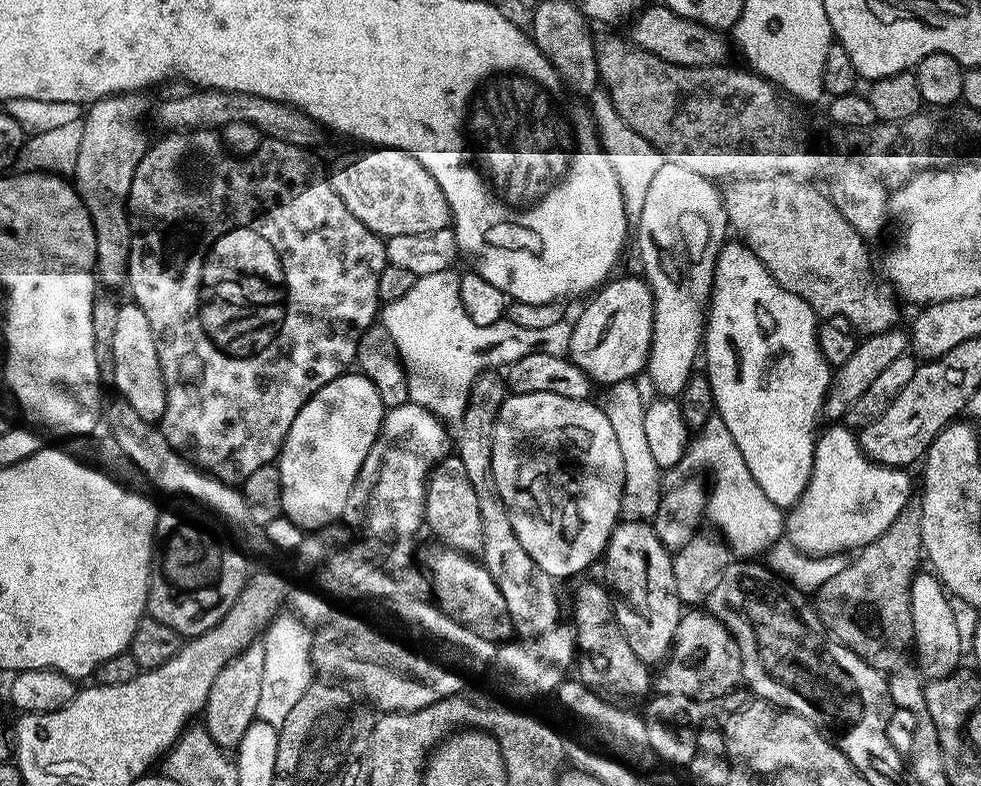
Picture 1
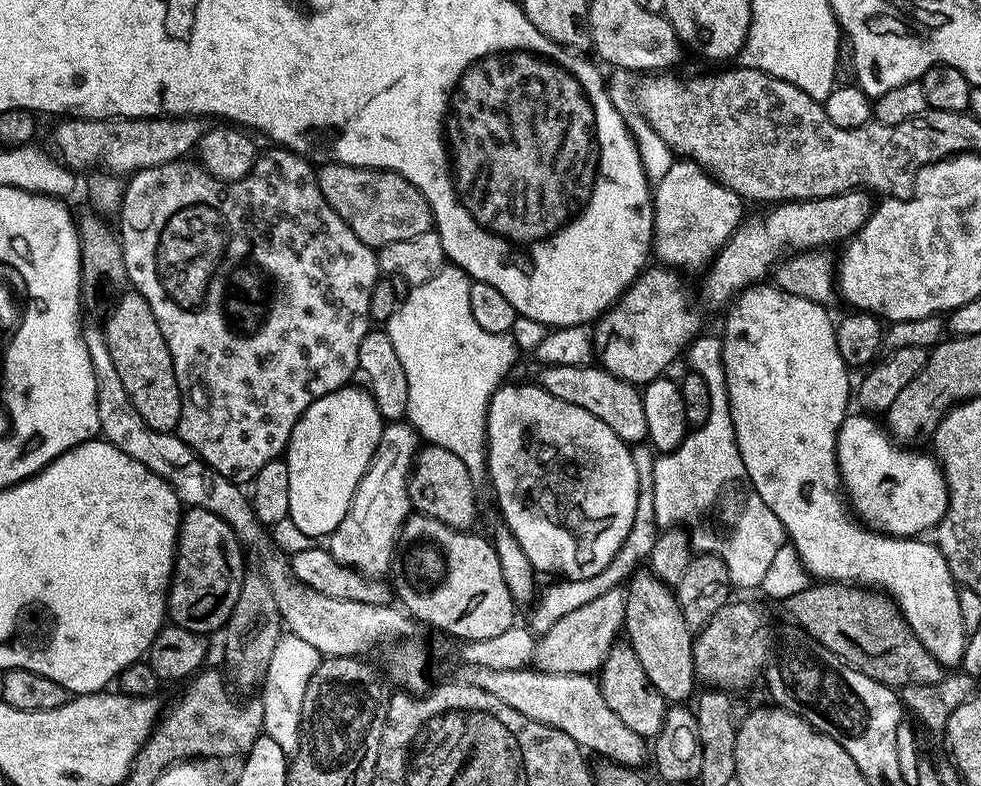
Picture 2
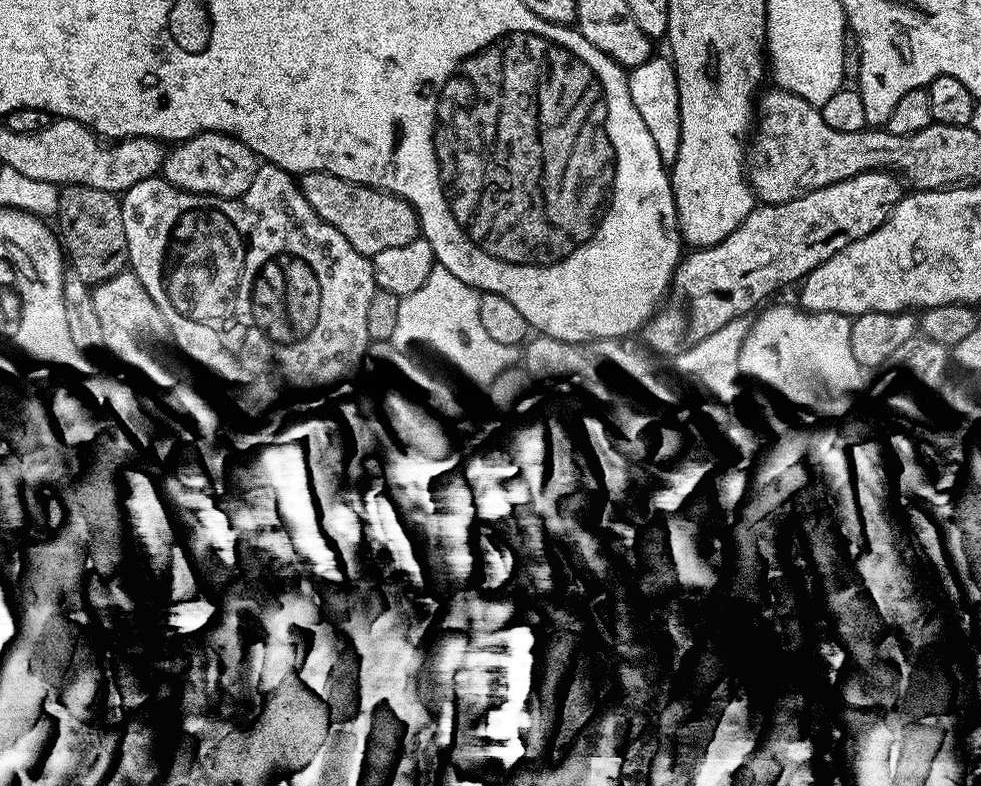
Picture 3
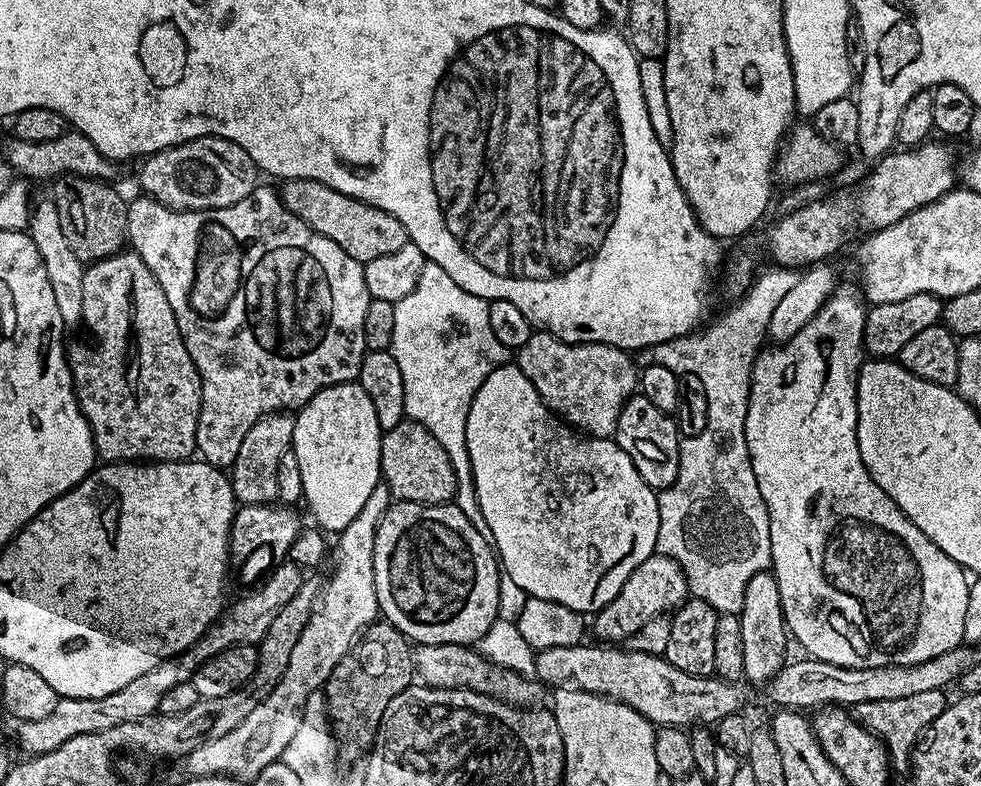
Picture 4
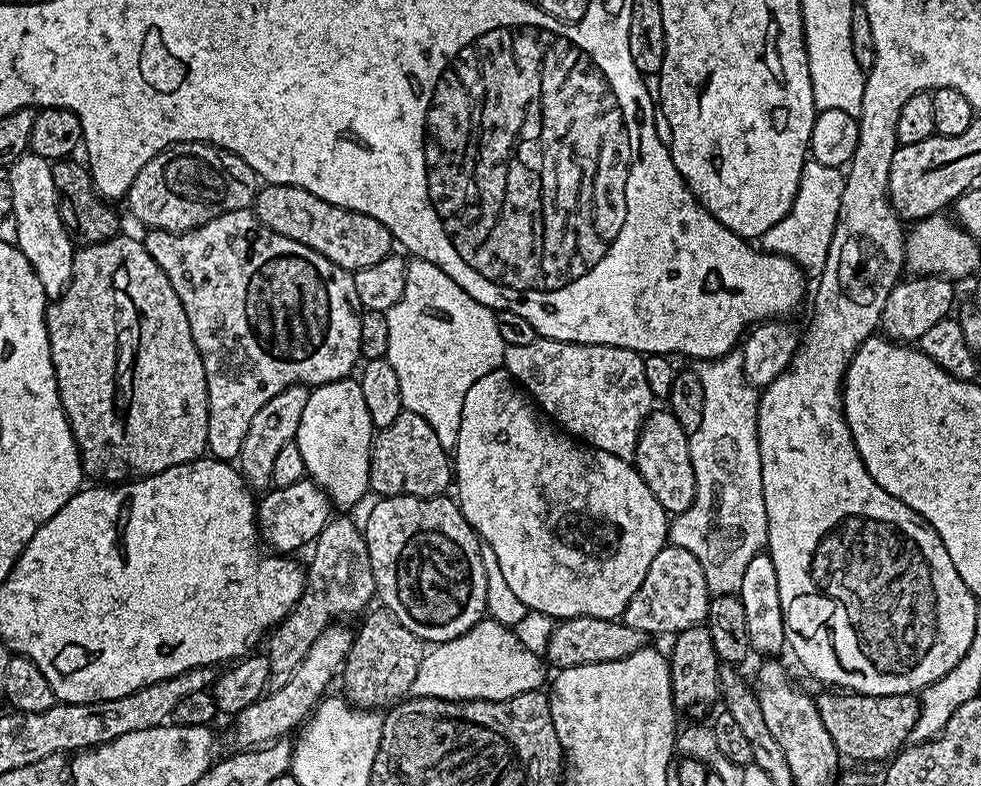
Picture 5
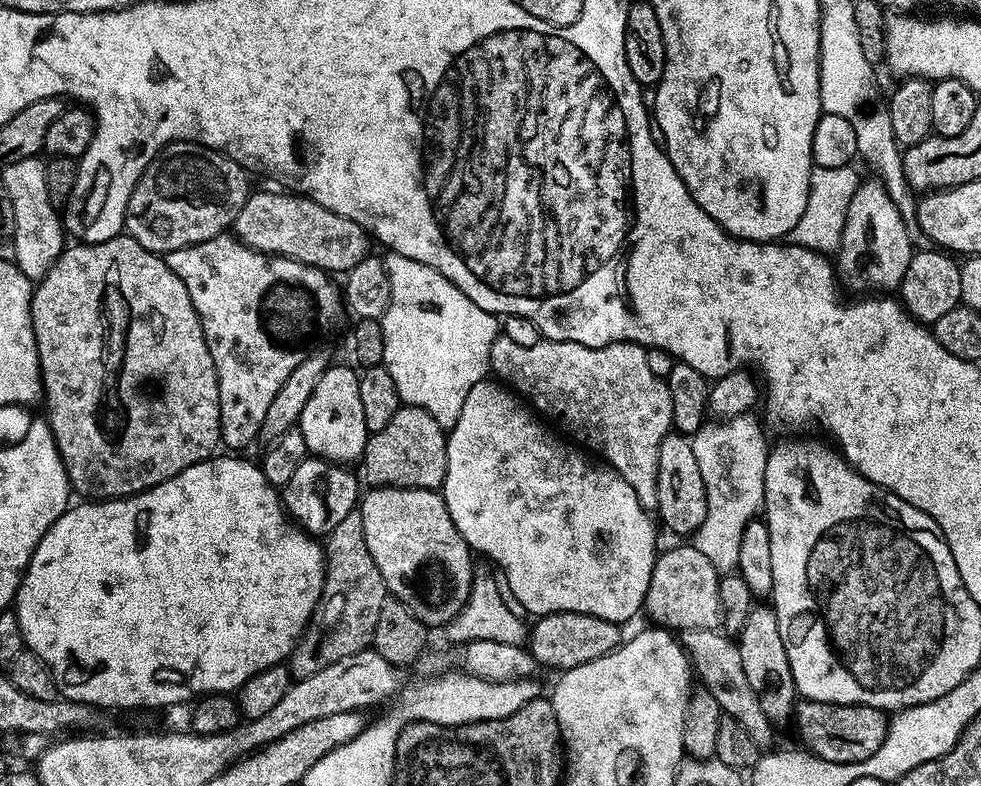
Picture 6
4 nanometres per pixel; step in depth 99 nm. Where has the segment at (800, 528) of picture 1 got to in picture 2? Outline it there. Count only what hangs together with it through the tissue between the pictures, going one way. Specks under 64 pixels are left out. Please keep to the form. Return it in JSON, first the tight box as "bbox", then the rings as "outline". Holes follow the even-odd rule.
{"bbox":[836,414,948,538],"outline":[[[849,414],[844,417],[844,423],[842,427],[838,430],[836,435],[836,466],[840,469],[840,482],[843,488],[843,491],[847,493],[846,500],[850,505],[851,511],[856,513],[859,516],[861,521],[866,522],[867,527],[873,530],[883,530],[888,534],[895,534],[901,538],[912,538],[917,534],[924,534],[924,531],[931,529],[933,526],[939,524],[942,517],[944,517],[944,511],[948,509],[948,487],[946,482],[942,479],[942,473],[940,470],[939,463],[934,462],[931,455],[928,456],[924,452],[916,452],[920,450],[913,450],[908,446],[898,446],[897,441],[893,439],[891,435],[888,435],[881,431],[876,432],[876,424],[871,415],[868,414],[859,414],[860,416],[855,416],[855,414]]]}

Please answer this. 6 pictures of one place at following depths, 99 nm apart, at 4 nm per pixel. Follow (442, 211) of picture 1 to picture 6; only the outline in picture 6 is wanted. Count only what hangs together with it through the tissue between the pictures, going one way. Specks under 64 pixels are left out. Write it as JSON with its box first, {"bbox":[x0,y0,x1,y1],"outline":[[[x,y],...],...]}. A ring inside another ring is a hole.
{"bbox":[236,191,370,274],"outline":[[[253,191],[248,195],[242,210],[238,210],[236,215],[236,239],[256,252],[289,256],[291,260],[301,260],[303,264],[329,274],[347,274],[370,255],[370,233],[364,229],[364,225],[350,218],[342,218],[342,214],[334,214],[334,210],[326,210],[326,206],[314,202],[309,196],[283,191]]]}

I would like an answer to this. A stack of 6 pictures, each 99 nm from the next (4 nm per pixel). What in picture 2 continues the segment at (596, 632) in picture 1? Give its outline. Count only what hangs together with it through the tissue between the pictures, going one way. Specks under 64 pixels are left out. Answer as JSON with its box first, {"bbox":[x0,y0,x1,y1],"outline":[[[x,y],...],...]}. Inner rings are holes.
{"bbox":[598,642,666,738],"outline":[[[616,642],[609,649],[598,673],[598,683],[606,706],[610,706],[610,710],[614,710],[619,720],[630,726],[630,730],[634,730],[634,734],[654,738],[660,733],[666,701],[662,694],[658,694],[658,690],[654,690],[650,678],[646,678],[646,670],[642,670],[642,662],[638,662],[638,654],[634,654],[628,643]]]}

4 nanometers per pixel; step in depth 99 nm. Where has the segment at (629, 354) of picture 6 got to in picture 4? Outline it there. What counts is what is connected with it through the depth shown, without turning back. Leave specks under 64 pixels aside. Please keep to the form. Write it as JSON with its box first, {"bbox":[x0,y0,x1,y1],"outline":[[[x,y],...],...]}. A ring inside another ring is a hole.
{"bbox":[514,331,638,438],"outline":[[[533,331],[532,336],[518,349],[514,356],[514,363],[522,370],[522,374],[526,374],[526,378],[530,378],[530,382],[534,382],[534,390],[538,390],[538,394],[542,398],[542,402],[550,411],[556,413],[561,421],[567,422],[569,425],[575,426],[577,429],[583,430],[589,436],[603,436],[605,438],[611,437],[616,431],[616,423],[618,422],[618,414],[624,408],[631,396],[638,388],[638,368],[632,365],[632,360],[627,351],[623,348],[615,348],[609,344],[566,344],[563,340],[552,336],[546,331]]]}

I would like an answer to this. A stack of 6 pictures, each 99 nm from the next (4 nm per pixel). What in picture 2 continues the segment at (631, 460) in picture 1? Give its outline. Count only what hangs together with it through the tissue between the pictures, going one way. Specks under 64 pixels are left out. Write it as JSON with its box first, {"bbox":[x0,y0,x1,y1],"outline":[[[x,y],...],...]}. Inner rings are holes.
{"bbox":[560,442,658,607],"outline":[[[642,442],[632,448],[632,457],[634,458],[635,470],[638,472],[639,496],[634,524],[632,524],[625,542],[623,542],[623,545],[619,548],[610,564],[595,576],[586,579],[570,580],[564,578],[560,580],[562,590],[564,592],[574,592],[574,604],[578,604],[580,607],[586,606],[586,603],[602,597],[603,594],[615,591],[622,583],[625,583],[632,573],[637,571],[638,565],[641,565],[647,559],[656,541],[658,525],[656,523],[656,515],[654,514],[653,494],[653,462],[656,456],[653,449],[647,443]],[[620,582],[621,584],[619,584]]]}

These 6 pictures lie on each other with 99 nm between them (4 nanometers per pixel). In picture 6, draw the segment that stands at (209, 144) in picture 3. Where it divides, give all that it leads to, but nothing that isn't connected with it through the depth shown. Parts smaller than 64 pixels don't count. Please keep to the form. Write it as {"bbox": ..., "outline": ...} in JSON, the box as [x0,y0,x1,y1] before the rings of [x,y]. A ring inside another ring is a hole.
{"bbox":[124,140,250,254],"outline":[[[186,140],[168,144],[157,152],[156,157],[146,166],[142,178],[138,178],[134,186],[134,194],[130,194],[130,202],[124,215],[127,235],[134,237],[142,246],[146,246],[146,250],[167,254],[227,233],[235,225],[238,210],[242,210],[246,198],[250,195],[248,179],[249,173],[243,166],[229,156],[214,151],[213,148],[189,144]]]}

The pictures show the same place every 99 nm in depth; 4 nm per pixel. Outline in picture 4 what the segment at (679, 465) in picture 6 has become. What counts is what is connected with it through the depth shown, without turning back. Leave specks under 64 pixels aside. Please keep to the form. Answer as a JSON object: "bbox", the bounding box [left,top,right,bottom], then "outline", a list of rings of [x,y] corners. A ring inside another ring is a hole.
{"bbox":[616,394,682,490],"outline":[[[633,394],[624,403],[623,410],[618,414],[616,445],[626,454],[630,454],[630,462],[642,474],[642,478],[653,490],[668,488],[678,478],[680,445],[682,437],[676,421],[667,412],[663,412],[650,399],[641,394]]]}

